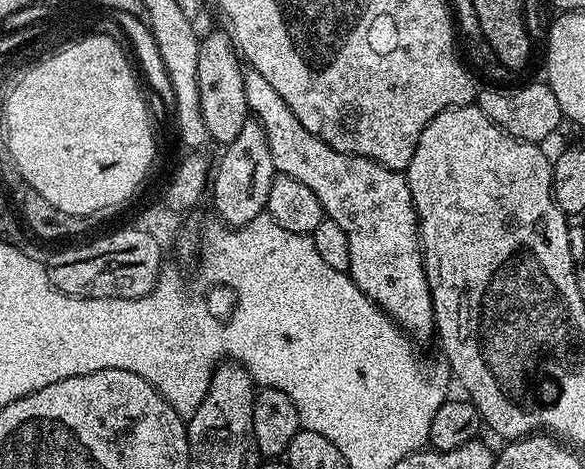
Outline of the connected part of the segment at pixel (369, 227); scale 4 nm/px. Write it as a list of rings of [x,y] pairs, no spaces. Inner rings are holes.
[[[247,66],[244,70],[244,97],[250,106],[250,115],[258,121],[263,127],[264,133],[267,134],[268,147],[271,149],[272,165],[275,172],[288,177],[296,177],[296,181],[304,181],[304,185],[308,185],[308,189],[312,189],[312,193],[316,193],[316,197],[320,201],[325,218],[336,221],[336,225],[340,225],[340,229],[344,229],[344,234],[348,236],[348,257],[350,258],[350,270],[348,272],[350,280],[357,285],[358,288],[372,300],[378,304],[411,339],[421,341],[435,334],[434,326],[434,310],[432,309],[432,293],[428,289],[428,277],[426,270],[422,264],[422,245],[418,237],[418,214],[414,208],[412,201],[412,193],[410,186],[406,180],[405,174],[401,171],[393,171],[384,165],[380,165],[371,159],[365,159],[359,155],[345,155],[336,149],[332,149],[324,141],[320,141],[320,137],[316,137],[312,133],[308,133],[308,129],[304,129],[304,125],[300,125],[300,121],[296,121],[296,113],[292,113],[292,109],[288,109],[288,105],[284,105],[284,97],[280,97],[280,93],[276,93],[276,89],[272,89],[272,85],[268,85],[268,81],[260,73],[256,73],[256,69]]]

